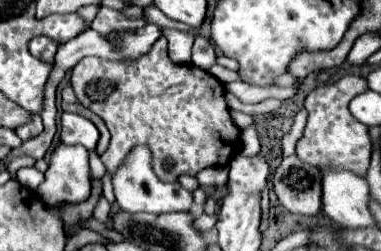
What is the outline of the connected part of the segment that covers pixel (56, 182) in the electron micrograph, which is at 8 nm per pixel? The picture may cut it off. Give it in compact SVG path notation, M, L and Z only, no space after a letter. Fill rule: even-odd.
M61 144L51 154L49 168L45 172L45 182L35 190L43 204L79 204L91 194L91 172L87 150L81 146Z

